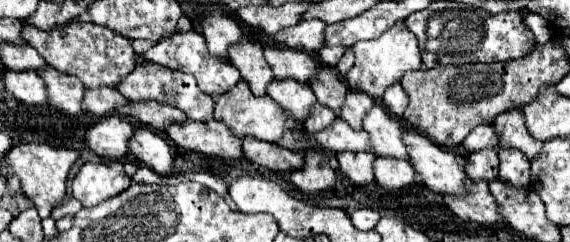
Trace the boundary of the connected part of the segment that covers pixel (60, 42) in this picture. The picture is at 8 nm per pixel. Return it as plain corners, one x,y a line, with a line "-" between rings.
73,18
67,24
61,24
53,30
39,30
27,22
23,22
23,38
39,50
45,62
65,74
77,76
85,88
117,88
119,80
127,76
135,68
135,52
131,48
131,40
119,36
119,32
109,30
107,26
99,26
93,22
83,22
81,18

